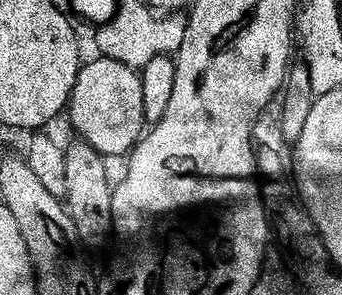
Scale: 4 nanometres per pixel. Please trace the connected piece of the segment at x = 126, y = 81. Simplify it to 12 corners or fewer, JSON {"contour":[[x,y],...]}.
{"contour":[[101,58],[70,115],[100,155],[127,156],[146,131],[140,71]]}

